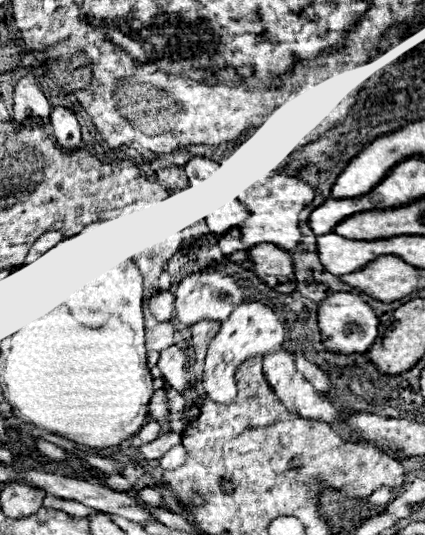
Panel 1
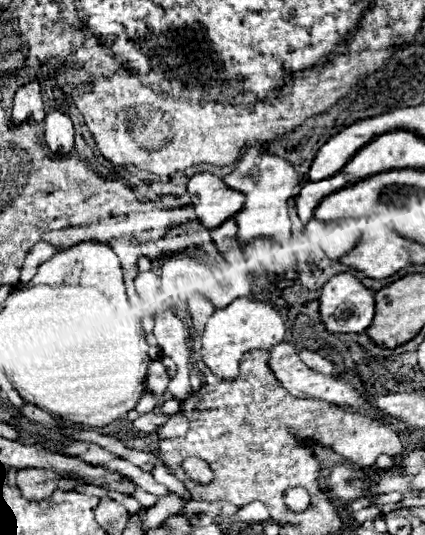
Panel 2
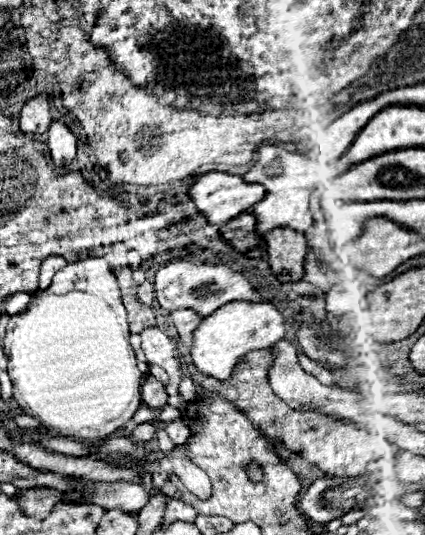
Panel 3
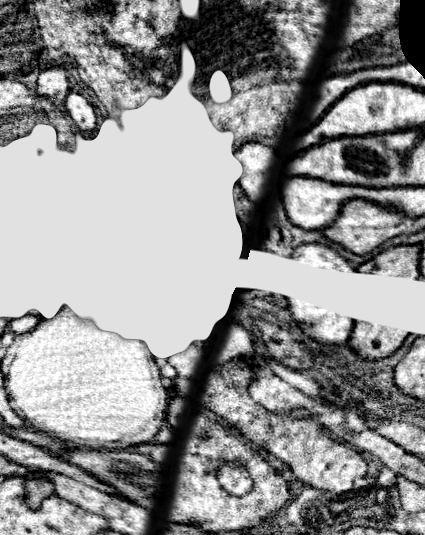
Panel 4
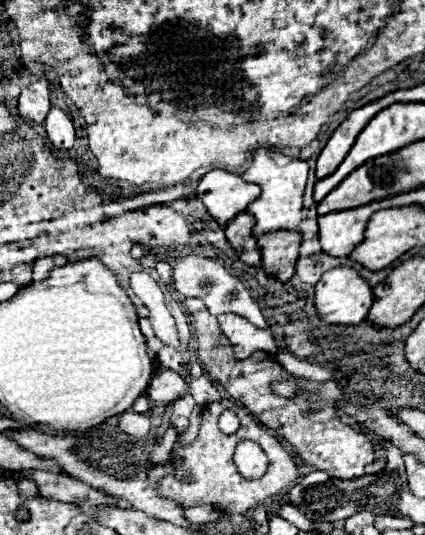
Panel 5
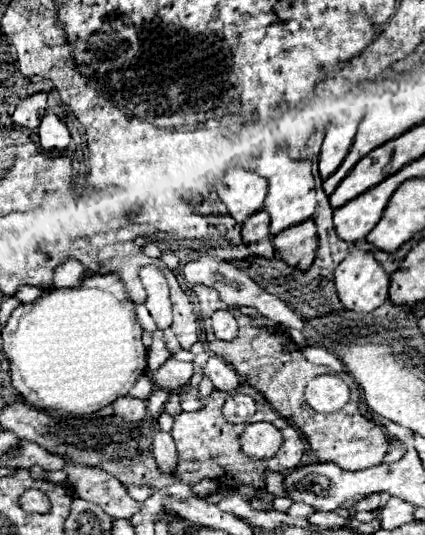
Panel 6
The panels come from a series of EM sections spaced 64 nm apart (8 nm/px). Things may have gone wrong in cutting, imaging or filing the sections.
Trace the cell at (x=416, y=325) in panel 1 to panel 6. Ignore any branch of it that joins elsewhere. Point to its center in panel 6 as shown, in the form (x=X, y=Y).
(x=424, y=271)

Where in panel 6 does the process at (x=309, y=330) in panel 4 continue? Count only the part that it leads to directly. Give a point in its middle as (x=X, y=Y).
(x=362, y=285)

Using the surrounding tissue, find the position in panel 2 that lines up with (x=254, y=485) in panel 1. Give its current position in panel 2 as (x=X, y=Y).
(x=265, y=455)

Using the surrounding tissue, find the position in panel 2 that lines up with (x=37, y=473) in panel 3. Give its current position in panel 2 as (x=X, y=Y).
(x=39, y=454)

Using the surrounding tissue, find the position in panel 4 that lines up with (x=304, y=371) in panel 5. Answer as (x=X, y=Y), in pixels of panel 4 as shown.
(x=293, y=378)

